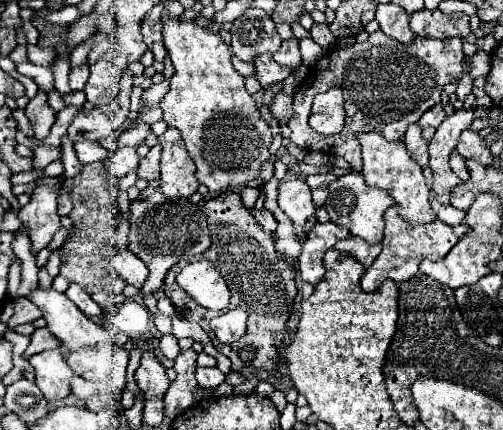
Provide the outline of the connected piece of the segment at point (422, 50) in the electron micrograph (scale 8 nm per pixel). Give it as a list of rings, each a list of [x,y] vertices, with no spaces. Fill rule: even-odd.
[[[381,30],[371,34],[367,42],[333,50],[319,64],[315,72],[309,72],[299,90],[293,96],[293,118],[287,122],[291,128],[289,140],[305,150],[325,152],[329,156],[345,158],[353,170],[361,170],[361,146],[357,136],[363,132],[383,134],[387,140],[401,140],[409,124],[415,124],[431,106],[441,98],[443,86],[447,82],[459,80],[465,72],[463,40],[435,40],[415,36],[415,42],[405,46],[393,42]],[[329,86],[343,88],[347,102],[345,128],[335,136],[323,136],[309,128],[307,120],[311,114],[311,100],[315,94],[325,92]]]

